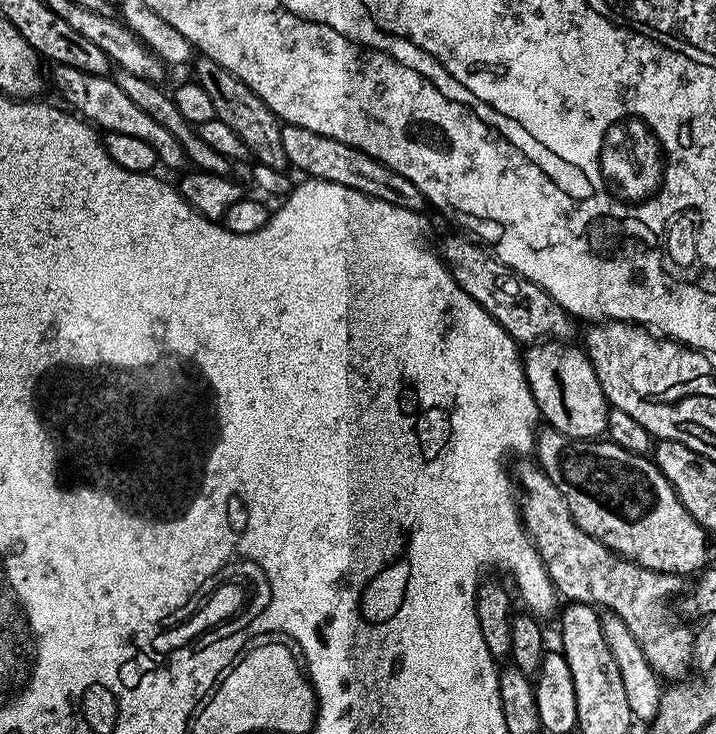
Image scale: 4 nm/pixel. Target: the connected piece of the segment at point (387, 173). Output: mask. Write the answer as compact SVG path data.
M284 124L281 127L281 138L289 165L293 169L296 167L298 171L305 172L308 175L305 177L313 181L346 186L350 190L373 196L375 200L385 200L394 206L402 206L415 212L425 207L424 196L418 190L418 186L414 186L414 182L402 178L402 174L390 170L361 148L338 142L334 138L326 138L326 134L314 134L314 130L306 130L297 124Z

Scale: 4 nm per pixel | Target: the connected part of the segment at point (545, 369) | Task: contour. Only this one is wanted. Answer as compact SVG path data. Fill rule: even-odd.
M546 340L527 345L523 349L524 373L534 394L543 423L558 430L571 440L595 440L603 437L608 430L608 399L604 397L598 374L588 361L583 347L572 342Z

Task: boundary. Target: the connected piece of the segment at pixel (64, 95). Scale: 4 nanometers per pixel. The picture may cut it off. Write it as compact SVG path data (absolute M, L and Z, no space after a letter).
M65 64L59 65L55 71L56 73L50 76L51 83L52 80L56 83L61 98L65 100L63 103L77 117L83 118L101 131L133 135L144 142L149 142L157 159L168 169L178 170L177 172L187 169L188 159L178 140L164 126L160 126L148 114L139 110L138 106L116 84L115 79L98 74L86 74L86 70L74 70L74 66Z

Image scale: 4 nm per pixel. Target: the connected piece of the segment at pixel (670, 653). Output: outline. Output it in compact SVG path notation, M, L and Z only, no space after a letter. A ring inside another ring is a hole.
M528 458L521 460L524 461L510 472L518 489L514 499L520 523L532 539L557 593L565 601L591 604L617 616L636 639L657 676L668 682L687 677L684 675L688 668L690 672L694 660L694 632L676 620L675 614L668 609L668 599L679 590L681 577L670 572L651 572L611 552L598 542L598 538L590 538L590 534L574 522L570 506L566 506L566 498L562 498L562 490L550 482L539 463L528 461Z

